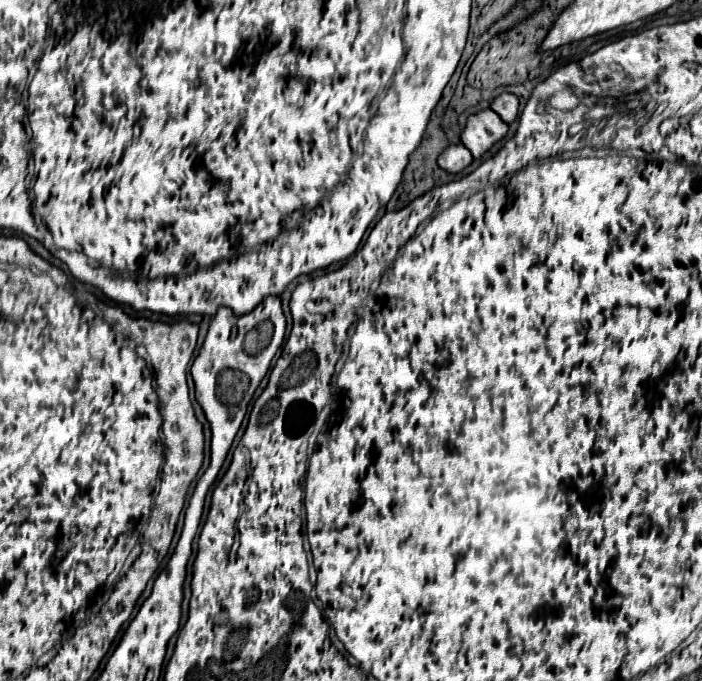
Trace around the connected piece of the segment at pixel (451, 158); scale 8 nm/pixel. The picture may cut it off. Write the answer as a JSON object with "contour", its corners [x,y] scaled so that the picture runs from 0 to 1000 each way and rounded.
{"contour":[[[647,211],[647,214],[638,214],[627,232],[624,232],[624,244],[641,256],[652,256],[658,253],[661,247],[667,247],[672,238],[672,226],[670,220],[661,214],[661,211]]]}

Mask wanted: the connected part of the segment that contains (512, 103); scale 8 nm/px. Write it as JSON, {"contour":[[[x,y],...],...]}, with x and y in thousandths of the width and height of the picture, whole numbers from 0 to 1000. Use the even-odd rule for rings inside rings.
{"contour":[[[718,135],[718,138],[712,138],[712,141],[701,150],[698,159],[701,159],[707,167],[712,167],[712,173],[715,173],[721,182],[726,182],[726,179],[735,176],[735,170],[738,170],[738,144],[735,144],[732,138]]]}

